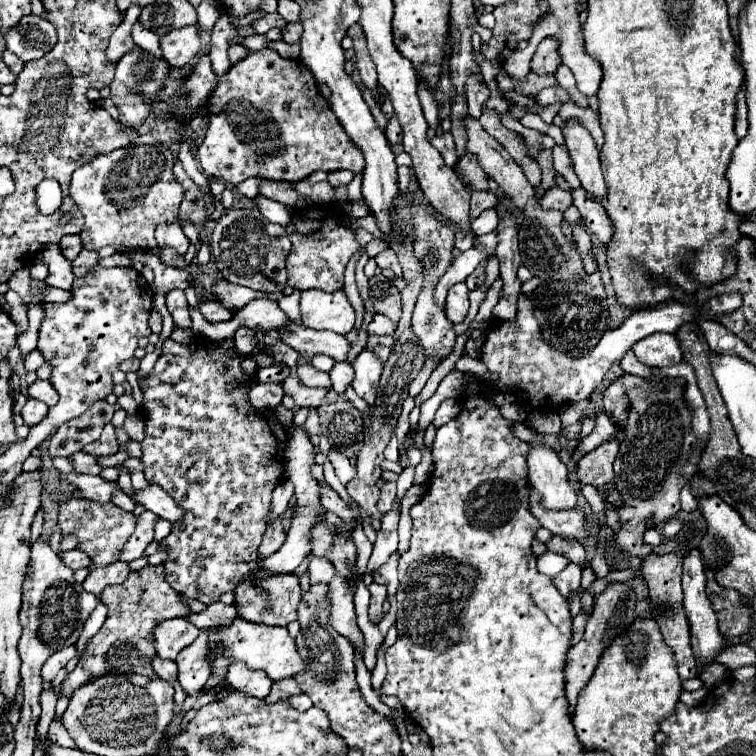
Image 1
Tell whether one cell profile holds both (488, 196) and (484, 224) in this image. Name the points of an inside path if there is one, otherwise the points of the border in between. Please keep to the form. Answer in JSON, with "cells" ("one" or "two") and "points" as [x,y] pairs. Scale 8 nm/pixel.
{"cells":"two","points":[[471,220],[474,220],[476,217],[479,217],[480,213],[483,213],[485,210],[497,208]]}

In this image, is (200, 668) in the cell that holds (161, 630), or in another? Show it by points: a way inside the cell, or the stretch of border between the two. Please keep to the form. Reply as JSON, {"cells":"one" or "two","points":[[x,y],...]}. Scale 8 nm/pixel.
{"cells":"two","points":[[175,660],[184,647],[188,647],[188,645],[191,645],[196,640],[196,637],[200,634],[200,629]]}

